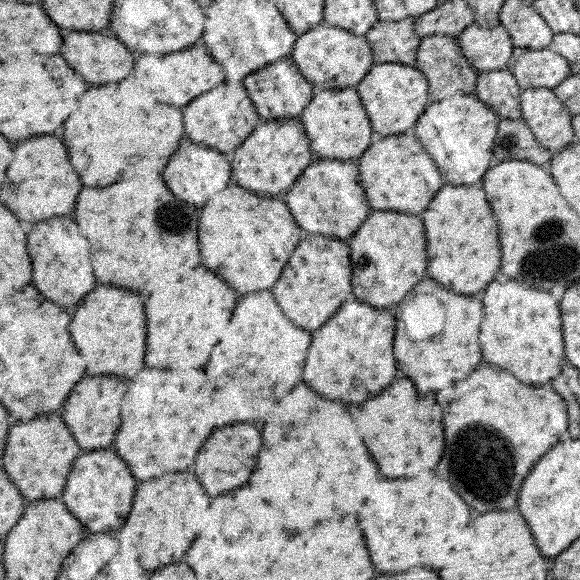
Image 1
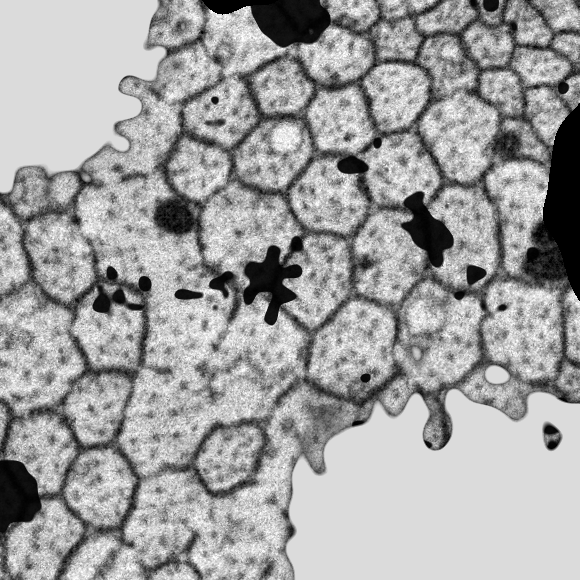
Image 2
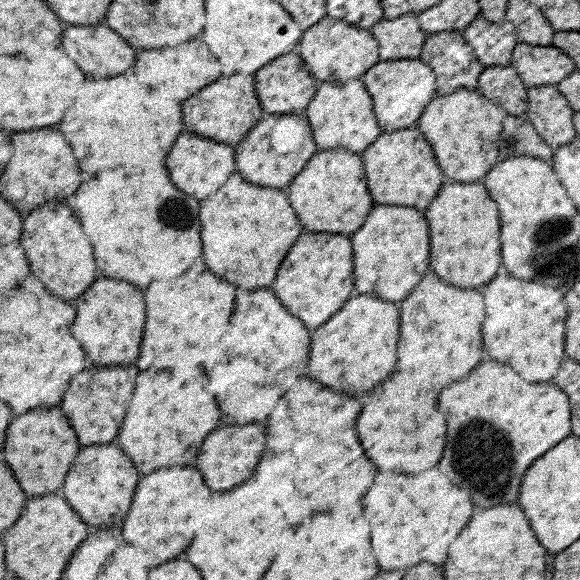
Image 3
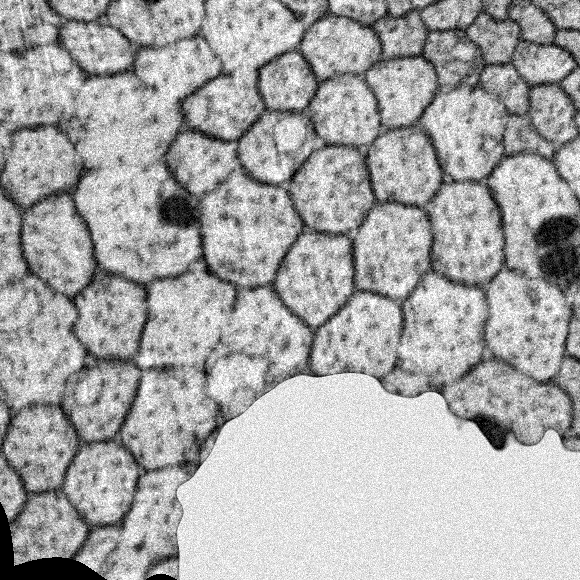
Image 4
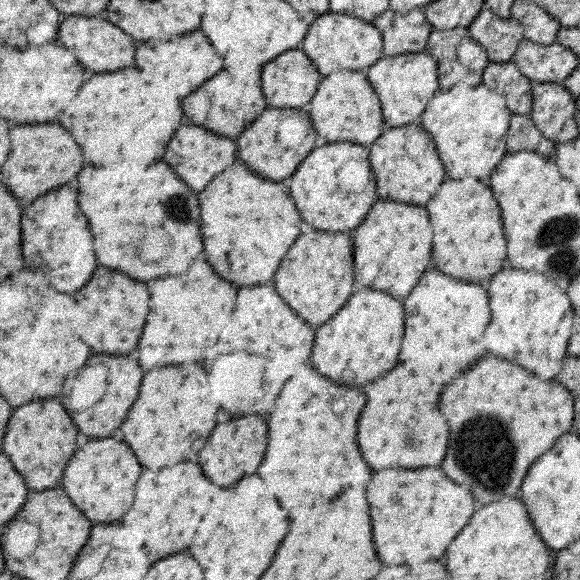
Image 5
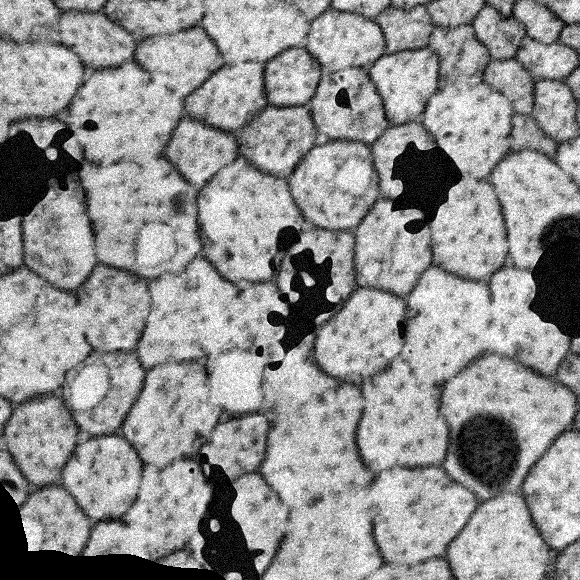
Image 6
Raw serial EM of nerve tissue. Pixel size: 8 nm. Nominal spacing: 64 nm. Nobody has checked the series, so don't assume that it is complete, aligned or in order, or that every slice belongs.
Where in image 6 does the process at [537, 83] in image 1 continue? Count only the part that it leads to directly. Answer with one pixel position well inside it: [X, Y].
[554, 60]

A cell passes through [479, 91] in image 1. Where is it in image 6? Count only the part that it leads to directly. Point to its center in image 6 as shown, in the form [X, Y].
[508, 76]

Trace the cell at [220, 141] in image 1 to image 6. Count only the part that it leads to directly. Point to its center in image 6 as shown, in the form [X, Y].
[236, 95]

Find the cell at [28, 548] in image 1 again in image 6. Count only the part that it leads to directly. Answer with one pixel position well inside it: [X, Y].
[68, 528]

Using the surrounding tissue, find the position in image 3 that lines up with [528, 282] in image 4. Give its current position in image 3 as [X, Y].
[528, 282]

